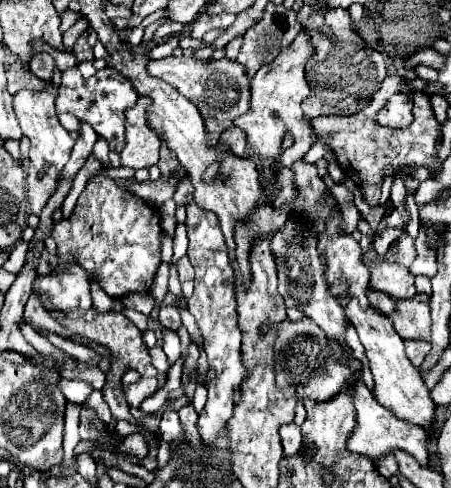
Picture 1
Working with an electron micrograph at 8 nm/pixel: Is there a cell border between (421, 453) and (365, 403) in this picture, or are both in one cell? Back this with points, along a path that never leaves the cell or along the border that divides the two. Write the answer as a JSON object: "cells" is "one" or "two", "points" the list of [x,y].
{"cells":"one","points":[[380,429]]}

